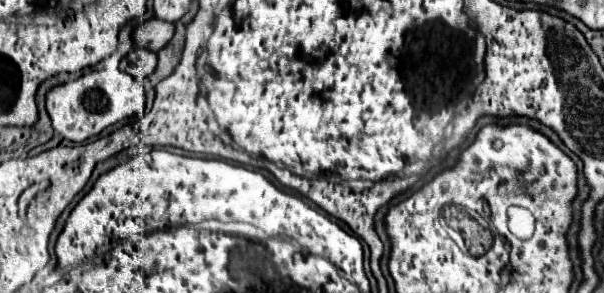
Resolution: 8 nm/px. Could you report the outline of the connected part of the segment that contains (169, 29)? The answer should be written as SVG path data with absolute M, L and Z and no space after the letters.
M149 18L141 22L133 34L135 46L149 48L153 52L161 50L161 46L165 46L165 42L169 42L171 36L173 36L173 24L159 18Z

